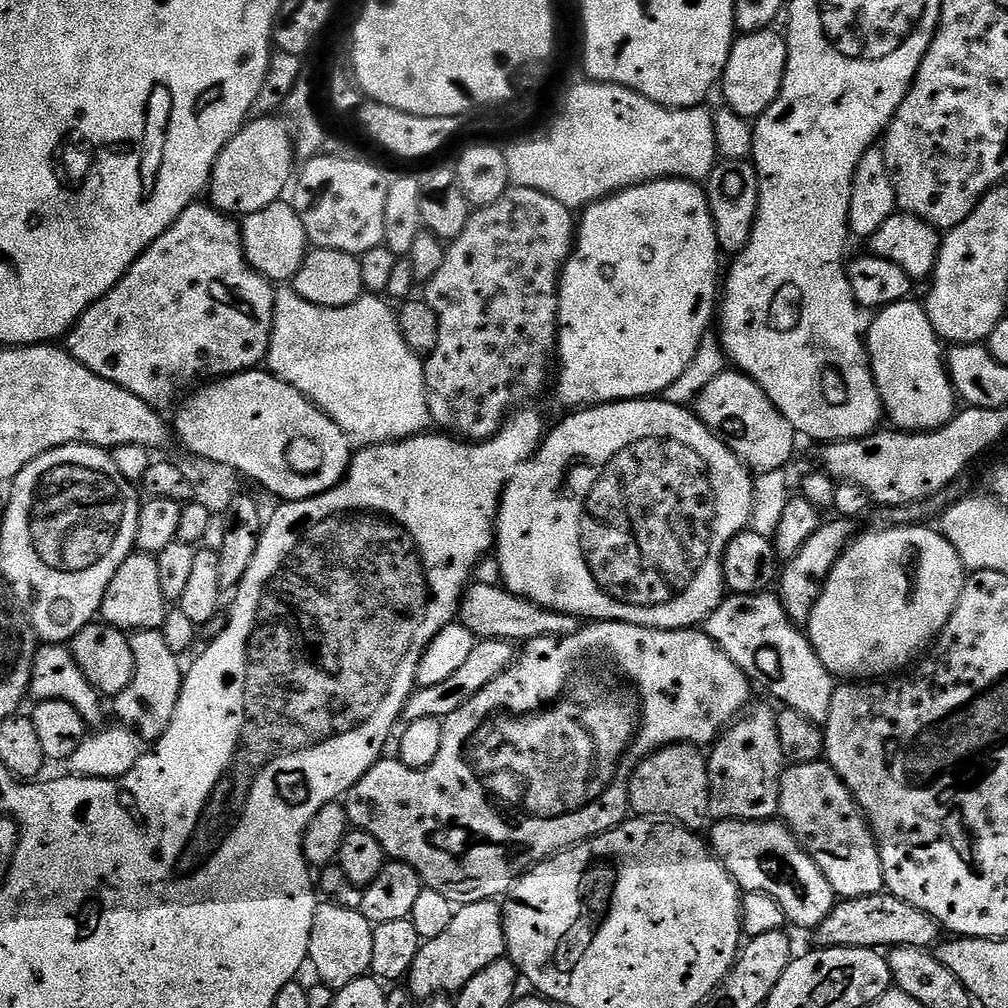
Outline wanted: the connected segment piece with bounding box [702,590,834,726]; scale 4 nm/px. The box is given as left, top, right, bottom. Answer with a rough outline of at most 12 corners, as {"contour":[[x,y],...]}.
{"contour":[[768,590],[702,628],[784,708],[821,726],[834,677]]}

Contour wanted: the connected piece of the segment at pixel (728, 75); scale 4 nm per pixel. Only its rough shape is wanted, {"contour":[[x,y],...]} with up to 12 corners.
{"contour":[[776,30],[733,40],[724,101],[745,118],[780,97],[788,41]]}

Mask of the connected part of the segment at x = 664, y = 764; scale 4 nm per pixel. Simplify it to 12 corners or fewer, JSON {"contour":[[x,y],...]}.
{"contour":[[671,744],[637,766],[637,817],[709,823],[708,761]]}

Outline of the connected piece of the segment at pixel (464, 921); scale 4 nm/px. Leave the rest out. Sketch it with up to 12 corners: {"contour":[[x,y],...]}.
{"contour":[[496,900],[456,908],[423,941],[406,987],[417,1002],[461,992],[505,959]]}

